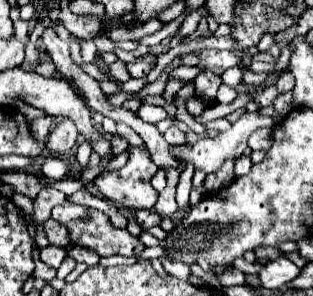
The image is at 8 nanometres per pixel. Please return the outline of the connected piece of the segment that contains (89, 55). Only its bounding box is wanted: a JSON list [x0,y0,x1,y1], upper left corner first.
[81,40,98,64]

